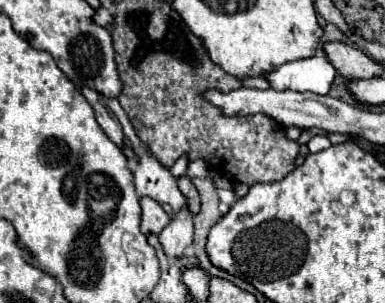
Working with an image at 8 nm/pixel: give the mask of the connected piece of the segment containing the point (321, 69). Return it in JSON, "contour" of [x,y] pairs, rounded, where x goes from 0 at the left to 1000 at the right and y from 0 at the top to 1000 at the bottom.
{"contour":[[[826,182],[738,208],[738,221],[722,221],[717,234],[706,234],[706,248],[691,248],[691,261],[717,300],[753,294],[753,300],[810,300],[821,314],[852,314],[868,248],[873,228],[852,208],[852,195],[842,182]]]}

